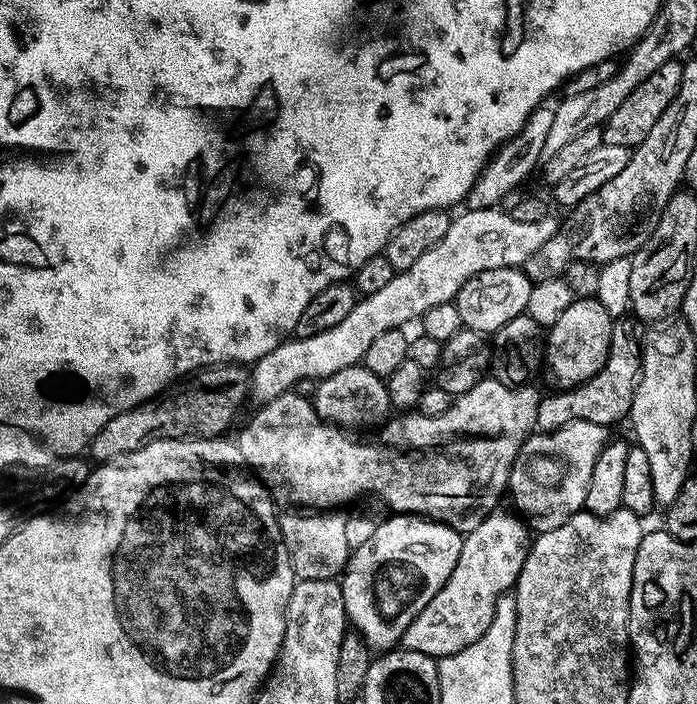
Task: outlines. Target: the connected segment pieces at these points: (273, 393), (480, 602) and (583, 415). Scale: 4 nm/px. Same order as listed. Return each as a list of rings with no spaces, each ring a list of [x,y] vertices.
[[[499,207],[474,210],[468,208],[453,219],[450,230],[414,266],[396,273],[382,290],[374,290],[369,296],[361,295],[354,310],[338,326],[322,330],[318,334],[296,336],[281,342],[270,354],[257,360],[250,368],[250,396],[257,405],[269,404],[284,392],[291,392],[302,379],[317,382],[326,379],[346,366],[363,361],[367,348],[386,330],[404,328],[408,323],[419,321],[433,306],[455,301],[458,290],[474,274],[499,268],[519,268],[527,262],[534,250],[540,250],[556,233],[558,220],[549,214],[542,222],[514,222],[511,211],[500,212]]]
[[[497,510],[487,516],[474,530],[464,536],[462,554],[446,578],[446,586],[426,602],[426,610],[406,626],[406,634],[399,647],[418,650],[427,656],[449,656],[470,642],[478,642],[494,618],[500,596],[508,596],[515,589],[516,579],[528,557],[530,529],[515,511]]]
[[[625,314],[615,317],[612,321],[612,337],[610,338],[610,350],[602,370],[594,374],[586,382],[582,382],[573,388],[563,390],[552,390],[552,393],[541,395],[540,405],[538,406],[538,418],[536,419],[536,428],[542,432],[553,432],[570,422],[594,422],[605,426],[613,426],[620,419],[627,417],[632,411],[634,402],[634,390],[636,382],[640,379],[640,354],[642,351],[642,324],[635,316]]]

